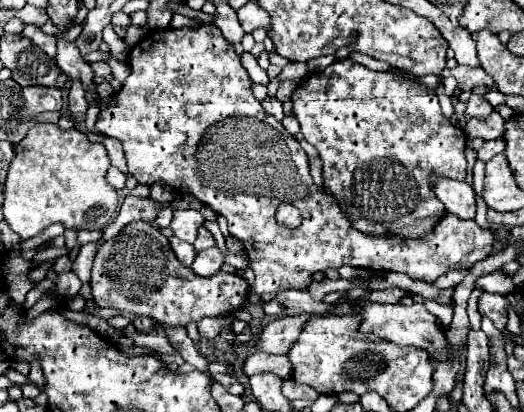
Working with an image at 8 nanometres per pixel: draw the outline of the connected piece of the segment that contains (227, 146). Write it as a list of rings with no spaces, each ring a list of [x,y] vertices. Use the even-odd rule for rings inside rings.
[[[200,24],[196,28],[180,30],[152,30],[130,50],[128,62],[132,72],[118,92],[116,106],[110,110],[100,110],[96,128],[102,134],[122,142],[128,172],[134,174],[140,184],[162,180],[170,188],[198,198],[228,220],[230,234],[244,244],[250,268],[256,272],[252,288],[258,296],[276,292],[280,288],[304,290],[312,282],[312,272],[340,268],[342,264],[372,270],[392,270],[414,280],[434,282],[440,274],[446,274],[452,268],[470,268],[492,252],[492,230],[484,230],[474,220],[460,220],[452,214],[444,214],[434,232],[422,240],[368,236],[354,230],[346,214],[338,208],[338,202],[312,182],[308,156],[298,140],[282,126],[282,122],[268,116],[262,104],[252,96],[250,76],[242,66],[240,56],[224,40],[216,24]],[[248,180],[252,180],[252,192],[244,192],[244,184],[248,184]],[[284,202],[294,204],[300,210],[302,224],[296,230],[276,224],[276,208]]]

